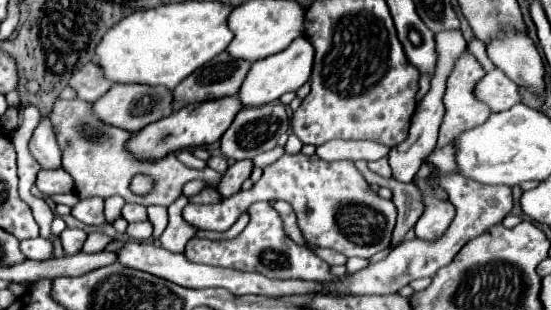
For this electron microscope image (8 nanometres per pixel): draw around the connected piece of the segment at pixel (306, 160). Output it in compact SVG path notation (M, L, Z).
M283 155L275 163L267 165L263 177L249 189L239 191L233 197L217 205L193 205L189 203L183 209L183 219L197 227L209 231L227 231L241 213L245 213L257 201L287 201L295 215L299 229L309 245L329 247L347 257L373 257L391 243L391 233L395 227L395 205L381 199L357 171L355 163L349 159L343 161L325 161L317 155Z

